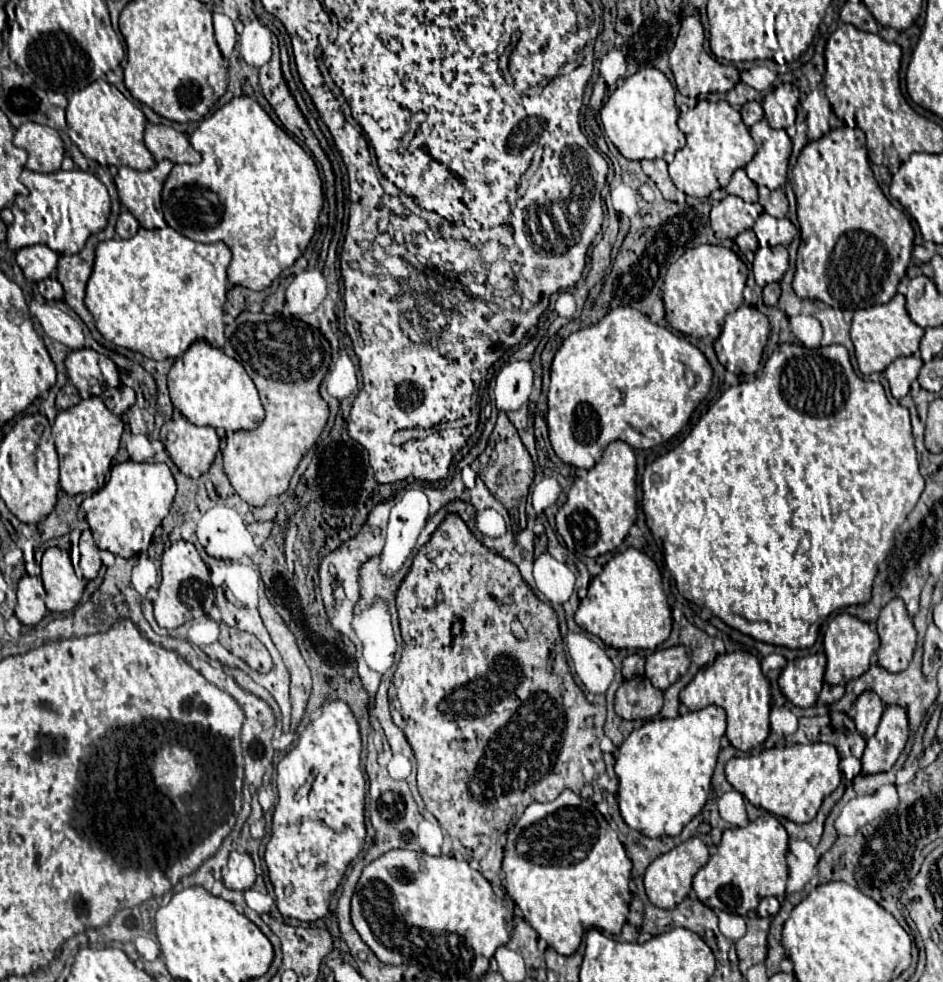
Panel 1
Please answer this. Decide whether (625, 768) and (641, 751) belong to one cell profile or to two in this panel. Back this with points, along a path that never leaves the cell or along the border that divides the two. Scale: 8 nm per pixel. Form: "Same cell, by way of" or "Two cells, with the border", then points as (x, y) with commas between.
Same cell, by way of (639, 765)

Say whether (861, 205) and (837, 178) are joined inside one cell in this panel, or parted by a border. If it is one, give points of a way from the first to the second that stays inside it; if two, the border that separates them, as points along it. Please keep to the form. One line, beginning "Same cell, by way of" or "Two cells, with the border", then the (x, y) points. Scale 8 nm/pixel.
Same cell, by way of (849, 191)

